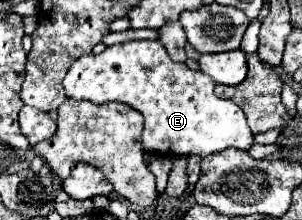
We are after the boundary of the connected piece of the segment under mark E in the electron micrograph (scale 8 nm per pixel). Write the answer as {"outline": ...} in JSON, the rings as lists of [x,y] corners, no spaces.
{"outline":[[[129,40],[105,48],[101,54],[77,58],[63,78],[65,96],[95,104],[121,102],[145,118],[141,144],[157,156],[209,156],[225,148],[249,150],[255,140],[243,110],[215,96],[213,78],[173,62],[159,40]]]}

